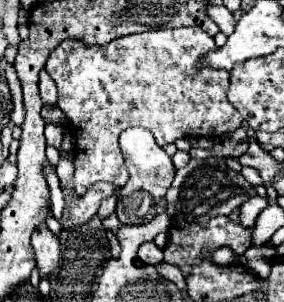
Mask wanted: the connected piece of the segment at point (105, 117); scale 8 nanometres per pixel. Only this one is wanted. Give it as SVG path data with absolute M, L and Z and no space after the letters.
M179 27L179 29L153 29L153 31L145 31L145 33L135 33L135 35L127 35L127 37L119 37L119 39L113 39L111 43L107 45L83 45L83 43L77 43L73 39L67 39L63 41L47 59L47 73L53 77L55 85L57 85L57 107L67 115L71 127L73 127L73 133L75 133L75 143L77 143L77 149L75 149L75 177L73 177L73 185L75 185L75 191L79 195L83 195L93 183L97 181L111 181L115 187L123 187L123 183L127 183L127 167L124 163L123 155L119 151L119 133L127 127L147 127L151 129L151 133L155 135L157 143L163 147L163 145L169 145L169 143L175 143L179 137L223 137L223 135L229 135L233 133L235 129L241 127L243 119L239 115L237 109L231 107L231 103L227 101L227 91L229 91L229 73L227 71L217 71L217 69L201 69L201 71L195 71L195 79L185 79L189 73L193 73L193 63L197 63L197 59L209 51L217 47L213 37L209 37L201 27Z

